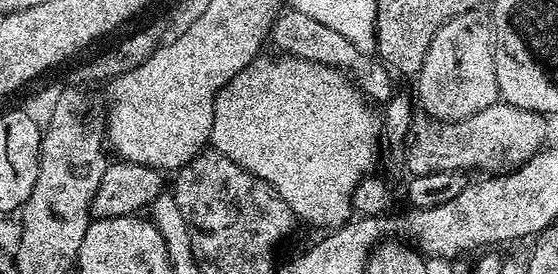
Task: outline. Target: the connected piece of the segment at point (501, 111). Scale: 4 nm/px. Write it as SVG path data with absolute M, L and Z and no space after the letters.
M502 100L456 122L440 122L437 118L423 116L413 127L413 137L410 139L407 152L407 166L411 174L450 170L503 172L539 153L539 122L541 115L537 112L522 110Z

